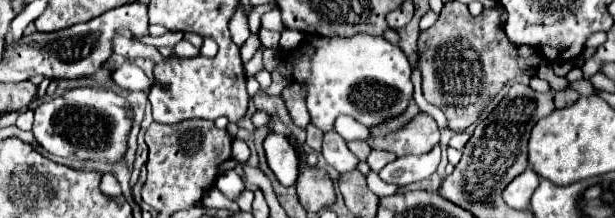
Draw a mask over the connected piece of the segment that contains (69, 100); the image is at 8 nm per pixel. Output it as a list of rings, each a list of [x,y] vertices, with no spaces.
[[[74,88],[62,96],[50,98],[34,108],[32,134],[50,154],[74,160],[120,160],[126,152],[126,136],[132,126],[132,114],[124,98],[104,88]]]

